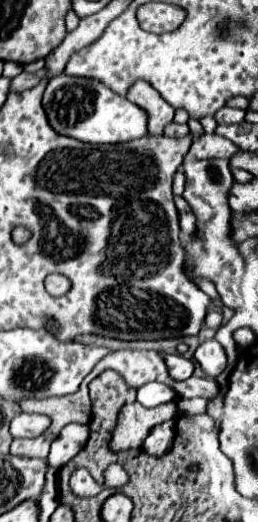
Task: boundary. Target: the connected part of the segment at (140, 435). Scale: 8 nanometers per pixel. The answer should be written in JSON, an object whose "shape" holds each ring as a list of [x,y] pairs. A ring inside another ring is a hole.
{"shape":[[[139,402],[125,404],[119,414],[117,428],[113,432],[113,442],[111,442],[113,450],[141,448],[141,444],[147,438],[147,434],[151,432],[151,428],[173,418],[175,410],[177,410],[175,402],[167,402],[167,404],[155,406],[155,408],[145,408]]]}

